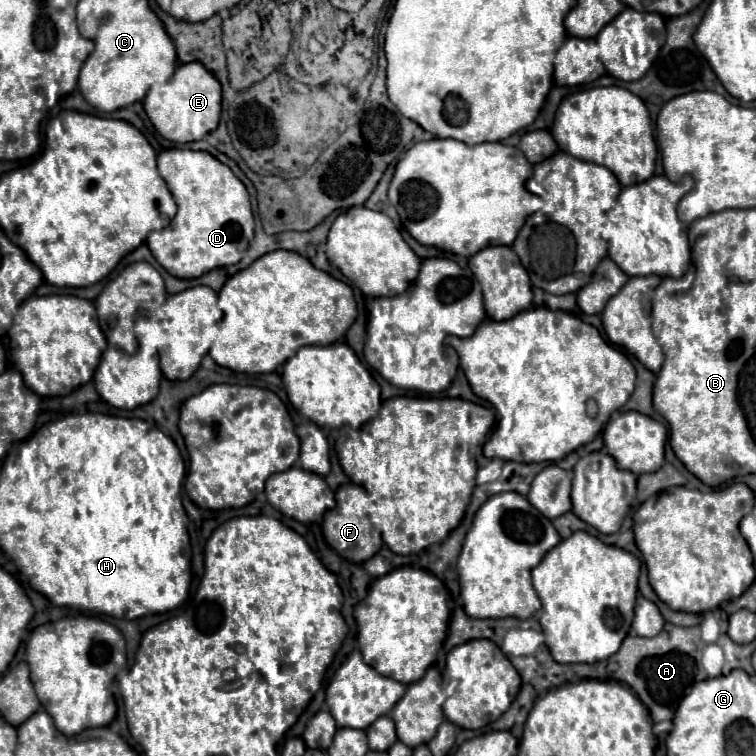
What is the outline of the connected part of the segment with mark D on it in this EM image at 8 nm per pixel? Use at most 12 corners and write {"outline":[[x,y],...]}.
{"outline":[[206,151],[158,171],[178,205],[146,239],[178,279],[238,263],[254,237],[248,191]]}

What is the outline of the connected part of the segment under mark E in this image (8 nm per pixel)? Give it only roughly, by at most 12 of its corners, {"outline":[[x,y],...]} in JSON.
{"outline":[[202,63],[150,87],[144,111],[164,139],[218,127],[222,91]]}

